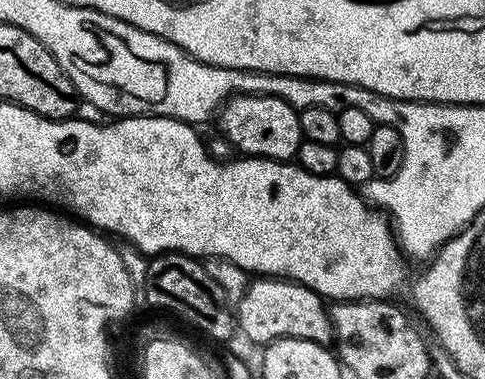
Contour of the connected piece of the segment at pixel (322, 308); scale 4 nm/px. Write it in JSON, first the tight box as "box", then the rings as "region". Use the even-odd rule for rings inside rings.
{"box":[236,278,334,346],"region":[[[254,278],[247,283],[246,293],[236,304],[236,328],[259,346],[288,338],[311,340],[323,346],[334,340],[334,326],[323,297],[302,284],[281,278]]]}

